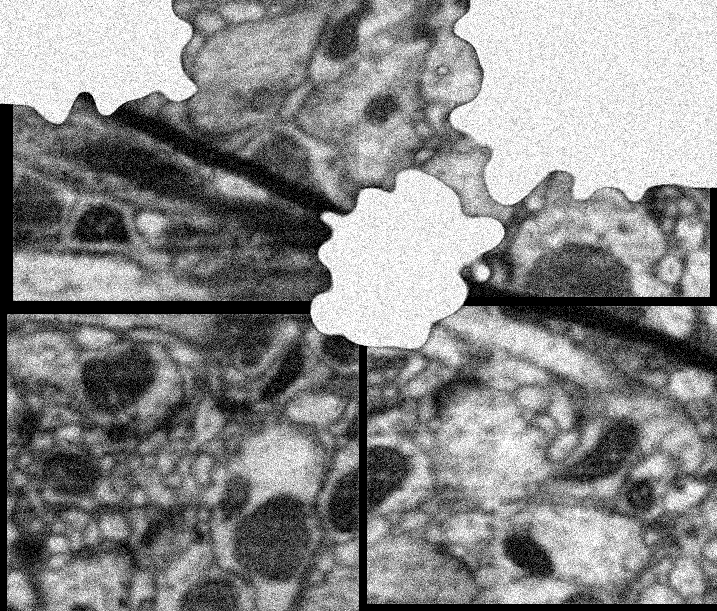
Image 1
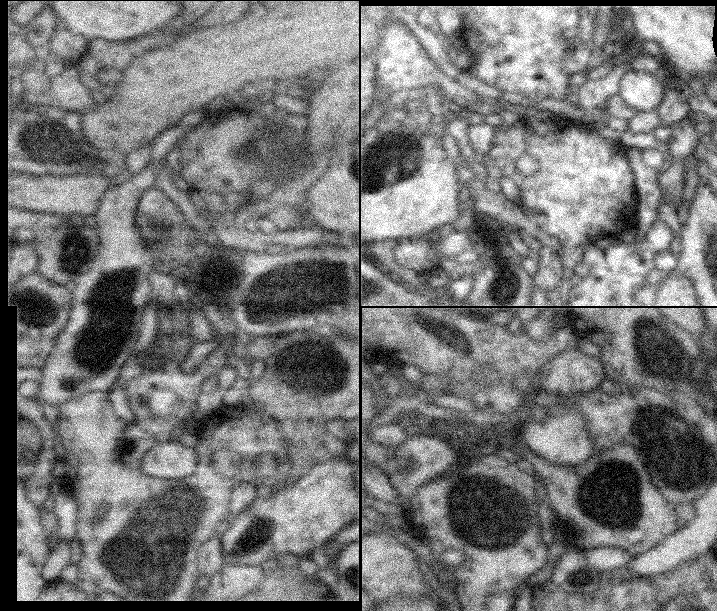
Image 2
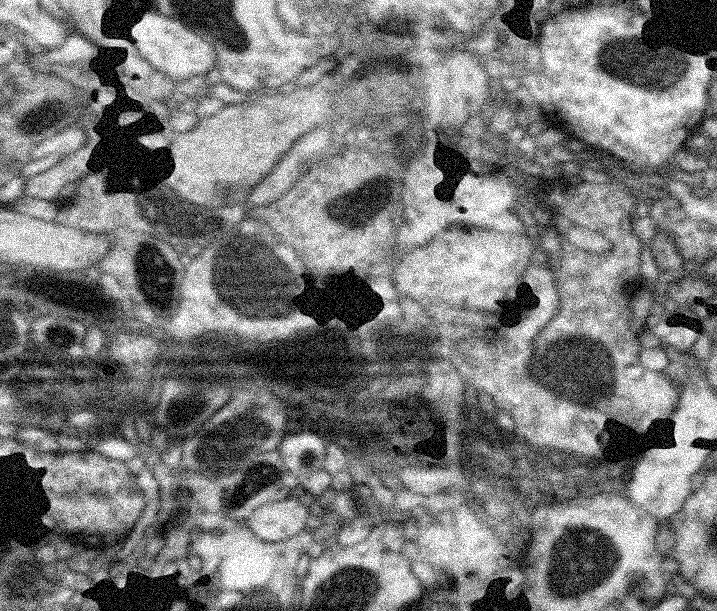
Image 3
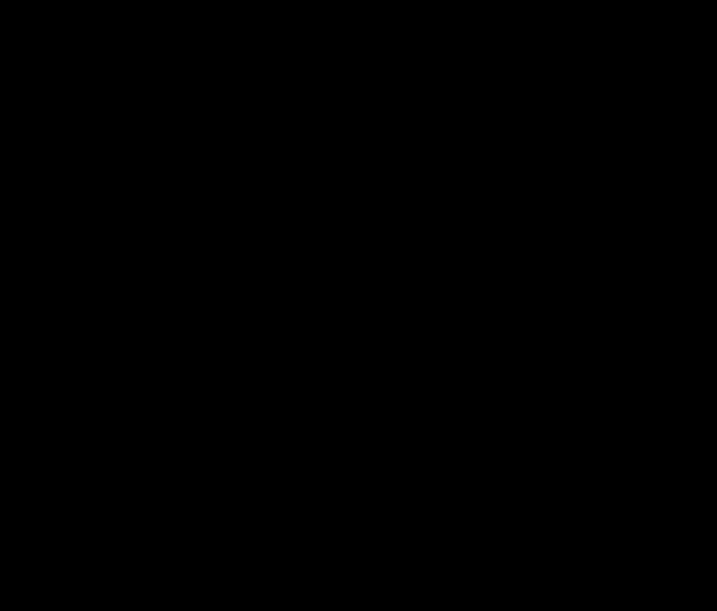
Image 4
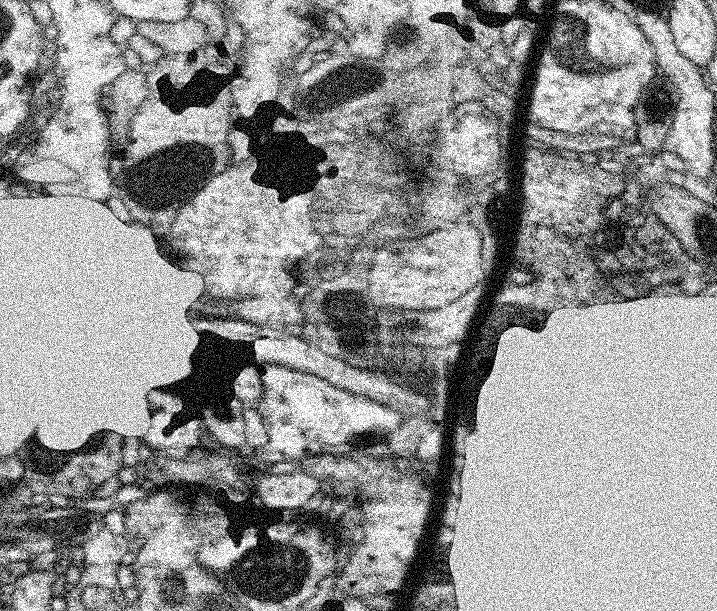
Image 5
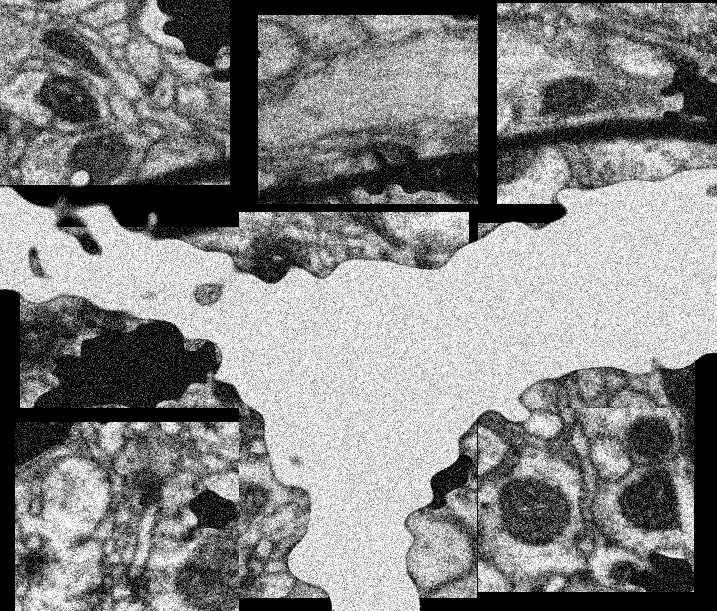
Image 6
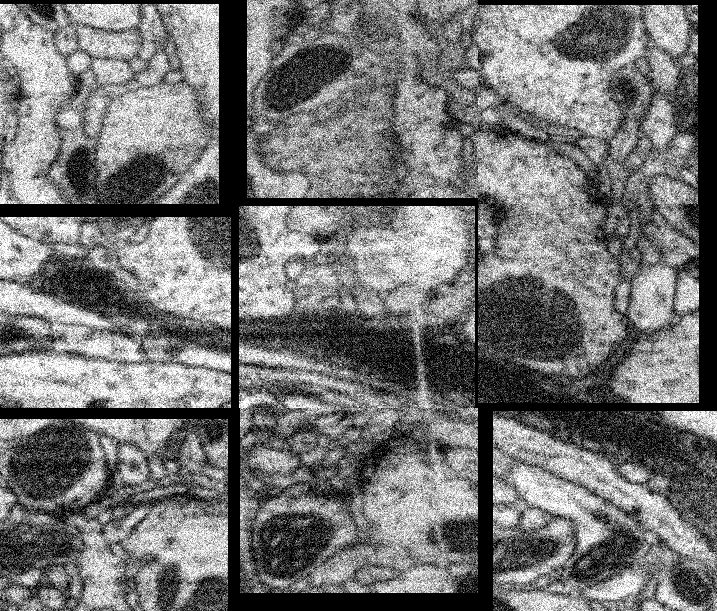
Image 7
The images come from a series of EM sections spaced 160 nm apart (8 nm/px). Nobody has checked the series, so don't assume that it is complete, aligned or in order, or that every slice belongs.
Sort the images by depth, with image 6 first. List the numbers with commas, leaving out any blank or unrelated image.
6, 2, 3, 1, 7, 5

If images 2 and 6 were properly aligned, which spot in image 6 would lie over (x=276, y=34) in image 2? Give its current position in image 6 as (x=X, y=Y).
(x=374, y=80)

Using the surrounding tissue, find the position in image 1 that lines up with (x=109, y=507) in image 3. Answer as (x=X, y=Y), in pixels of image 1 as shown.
(x=143, y=398)

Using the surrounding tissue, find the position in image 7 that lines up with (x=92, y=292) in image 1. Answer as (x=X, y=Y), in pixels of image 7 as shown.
(x=15, y=391)

